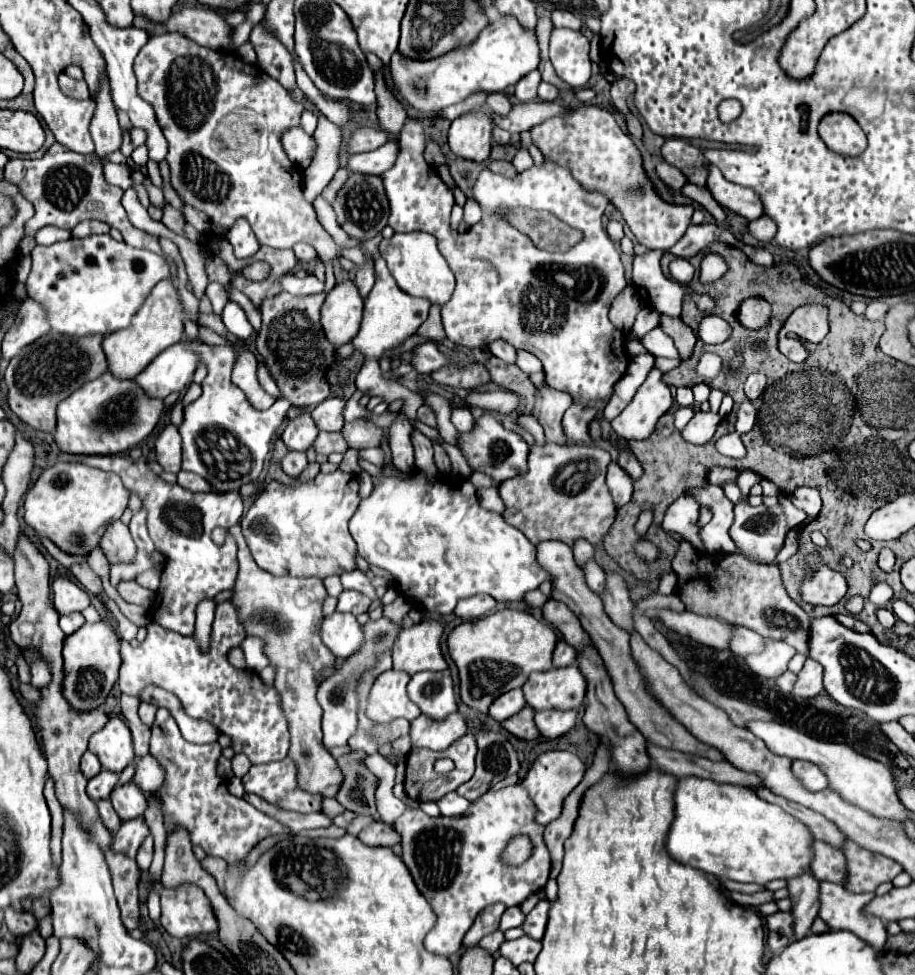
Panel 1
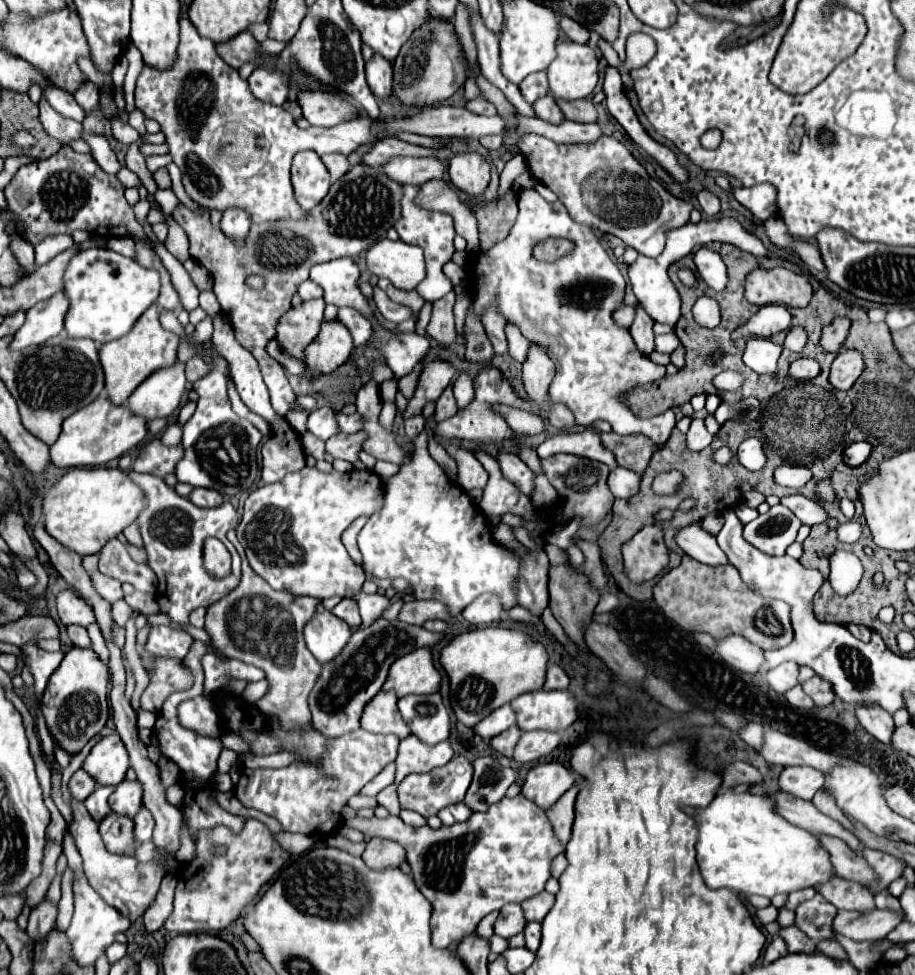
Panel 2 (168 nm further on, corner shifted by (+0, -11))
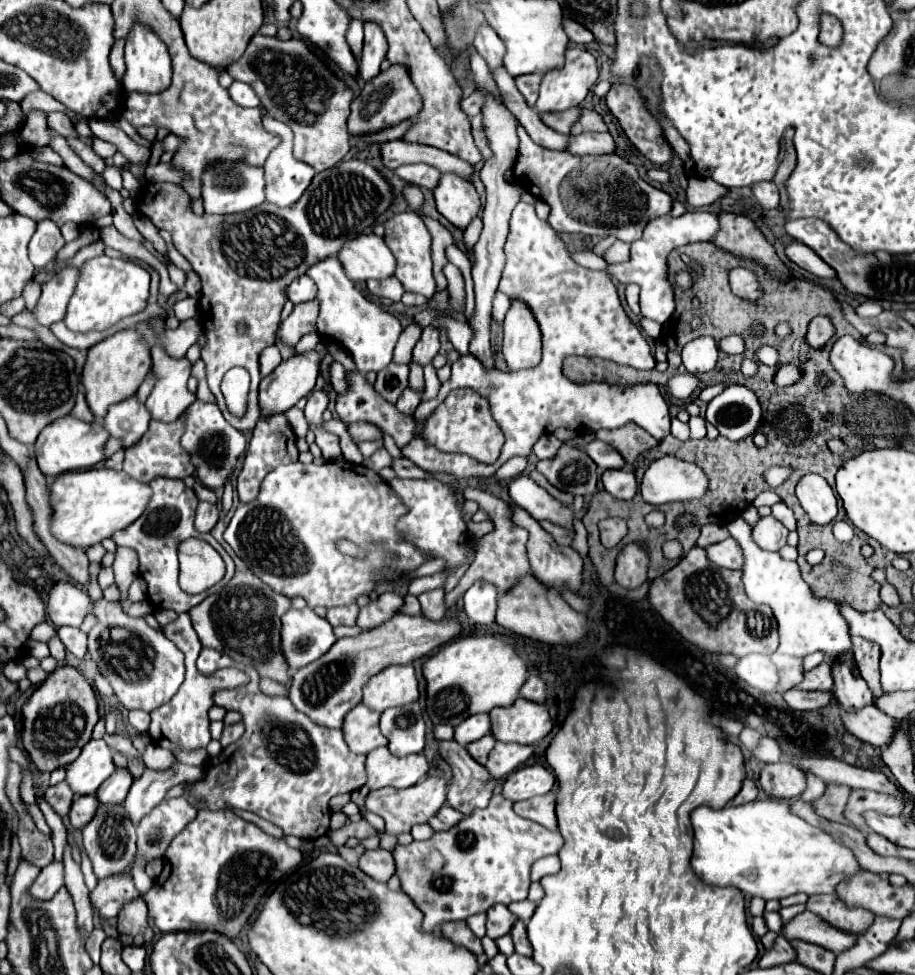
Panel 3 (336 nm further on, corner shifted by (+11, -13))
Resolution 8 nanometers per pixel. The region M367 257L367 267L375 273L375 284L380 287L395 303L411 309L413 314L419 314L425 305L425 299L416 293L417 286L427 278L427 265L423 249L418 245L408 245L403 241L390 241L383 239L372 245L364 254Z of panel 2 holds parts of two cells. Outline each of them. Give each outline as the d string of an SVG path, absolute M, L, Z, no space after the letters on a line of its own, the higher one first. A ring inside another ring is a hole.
M386 238L372 245L364 257L367 257L369 271L375 273L375 279L387 278L400 291L416 292L417 286L427 278L425 255L423 249L418 245L408 245L400 240L390 241Z
M387 278L376 279L375 284L387 294L391 301L408 307L415 315L419 314L419 311L421 311L426 303L425 299L420 297L419 293L414 291L400 291Z

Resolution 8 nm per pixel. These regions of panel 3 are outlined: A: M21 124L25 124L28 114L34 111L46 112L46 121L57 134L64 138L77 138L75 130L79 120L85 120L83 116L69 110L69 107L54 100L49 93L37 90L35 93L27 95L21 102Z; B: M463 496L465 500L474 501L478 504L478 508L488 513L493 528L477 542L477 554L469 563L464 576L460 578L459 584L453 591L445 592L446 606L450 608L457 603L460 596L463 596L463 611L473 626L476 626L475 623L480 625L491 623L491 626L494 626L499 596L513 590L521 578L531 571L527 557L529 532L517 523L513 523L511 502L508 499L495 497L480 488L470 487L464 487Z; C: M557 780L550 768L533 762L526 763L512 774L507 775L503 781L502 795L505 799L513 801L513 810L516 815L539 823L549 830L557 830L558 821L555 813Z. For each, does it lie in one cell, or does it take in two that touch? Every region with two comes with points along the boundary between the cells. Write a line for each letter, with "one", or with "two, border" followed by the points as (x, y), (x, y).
A: two, border (46, 112), (63, 112), (74, 126)
B: two, border (463, 595), (475, 581), (479, 580), (489, 581), (496, 588), (499, 595)
C: two, border (554, 788), (544, 794), (531, 796), (513, 803)

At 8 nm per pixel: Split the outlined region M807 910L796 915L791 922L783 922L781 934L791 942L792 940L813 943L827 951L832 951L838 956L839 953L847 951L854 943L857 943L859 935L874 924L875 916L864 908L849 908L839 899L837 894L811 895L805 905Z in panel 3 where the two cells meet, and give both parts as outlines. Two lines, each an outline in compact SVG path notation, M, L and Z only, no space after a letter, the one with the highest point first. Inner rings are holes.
M837 894L811 895L805 905L811 911L844 933L863 935L874 924L875 916L864 908L849 908Z
M807 910L796 915L791 922L783 922L781 934L788 942L799 940L813 943L817 947L832 951L837 956L857 943L858 938L832 927L824 919Z

